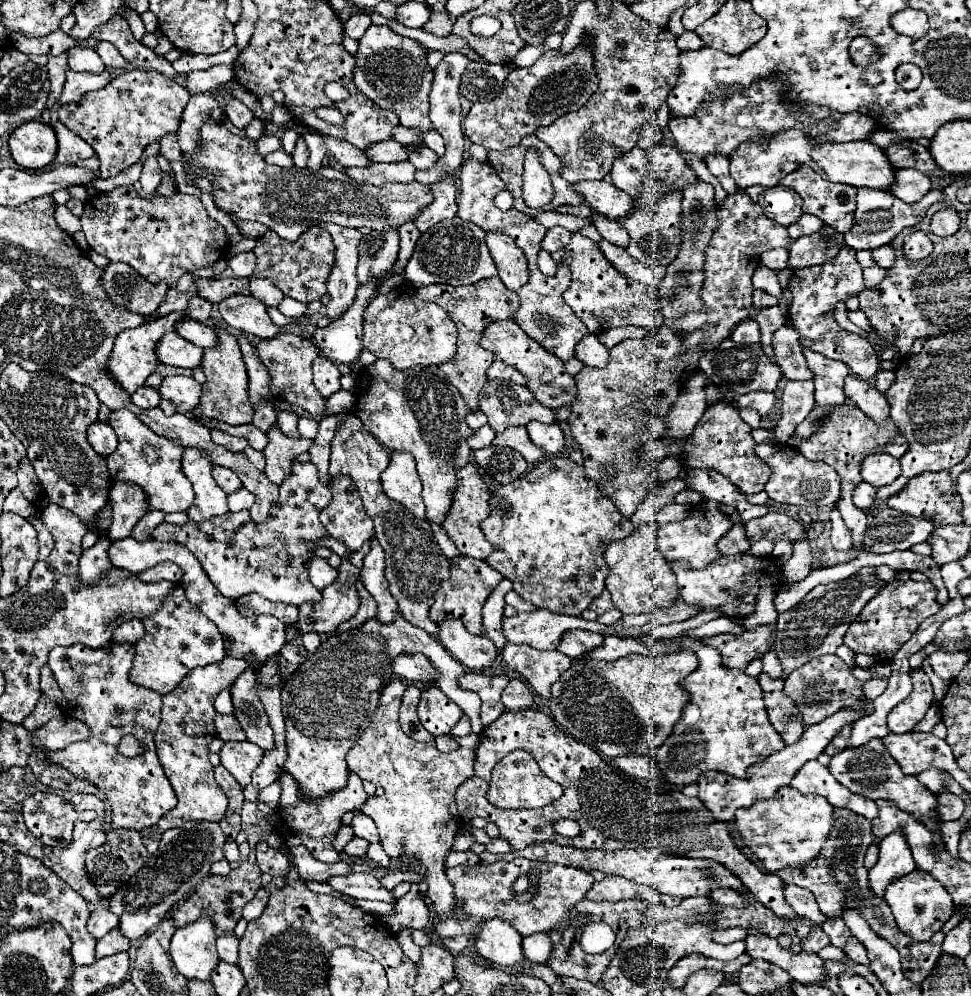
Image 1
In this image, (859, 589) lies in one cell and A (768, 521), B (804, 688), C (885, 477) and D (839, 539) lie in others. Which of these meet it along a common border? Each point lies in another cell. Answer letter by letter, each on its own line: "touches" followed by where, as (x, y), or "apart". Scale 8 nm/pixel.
A: apart
B: touches (808, 661)
C: apart
D: apart

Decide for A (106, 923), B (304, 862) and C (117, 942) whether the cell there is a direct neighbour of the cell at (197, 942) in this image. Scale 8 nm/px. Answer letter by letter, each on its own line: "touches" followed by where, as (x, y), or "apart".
A: apart
B: apart
C: apart

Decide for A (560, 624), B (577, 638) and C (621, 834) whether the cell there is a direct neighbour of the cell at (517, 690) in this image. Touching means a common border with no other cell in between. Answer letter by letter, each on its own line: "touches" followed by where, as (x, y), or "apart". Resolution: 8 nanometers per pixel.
A: apart
B: apart
C: touches (518, 709)

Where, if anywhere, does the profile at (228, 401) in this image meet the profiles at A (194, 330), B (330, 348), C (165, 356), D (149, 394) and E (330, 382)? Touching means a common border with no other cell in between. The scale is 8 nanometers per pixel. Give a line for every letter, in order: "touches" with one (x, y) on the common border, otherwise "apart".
A: touches (217, 337)
B: apart
C: touches (203, 358)
D: apart
E: apart

